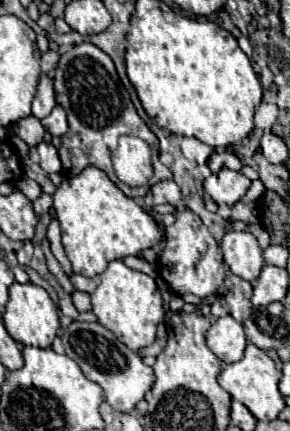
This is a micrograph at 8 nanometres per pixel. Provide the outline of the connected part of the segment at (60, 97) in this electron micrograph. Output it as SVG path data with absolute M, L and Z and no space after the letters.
M79 43L71 47L71 51L61 53L61 59L55 67L55 99L65 109L69 131L63 135L63 145L59 149L59 157L63 163L63 173L73 177L79 175L87 167L97 167L109 175L109 179L119 185L119 179L111 167L111 153L117 149L117 139L121 135L137 135L147 141L153 149L153 167L155 175L149 185L173 179L171 171L159 161L159 141L145 125L145 121L137 115L127 89L123 87L115 65L107 53L103 53L93 43Z

